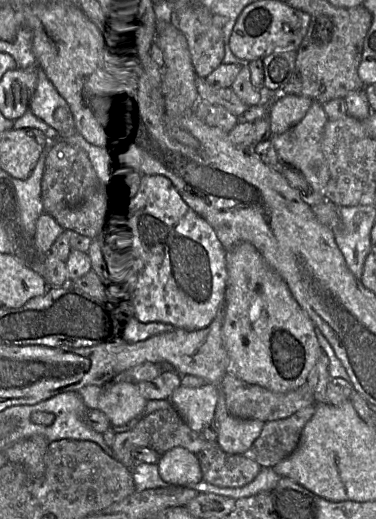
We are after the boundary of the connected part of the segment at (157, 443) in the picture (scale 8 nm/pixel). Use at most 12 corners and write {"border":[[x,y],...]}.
{"border":[[176,408],[154,411],[116,433],[115,459],[135,465],[132,450],[161,456],[175,447],[197,454],[206,441]]}

